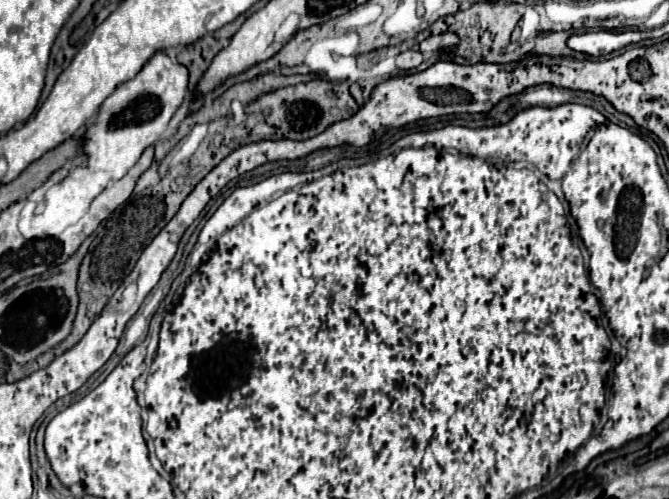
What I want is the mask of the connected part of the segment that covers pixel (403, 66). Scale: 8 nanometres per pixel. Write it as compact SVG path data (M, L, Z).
M410 49L410 51L404 51L396 57L396 67L400 71L410 71L410 69L416 69L418 65L422 63L422 53L416 51L416 49Z

